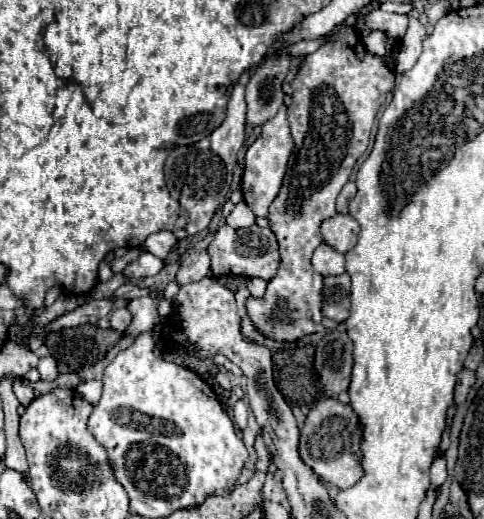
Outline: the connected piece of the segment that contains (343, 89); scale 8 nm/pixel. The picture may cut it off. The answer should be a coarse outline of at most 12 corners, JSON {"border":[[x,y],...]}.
{"border":[[339,28],[305,58],[293,154],[269,208],[281,266],[255,326],[325,332],[321,222],[395,74]]}

